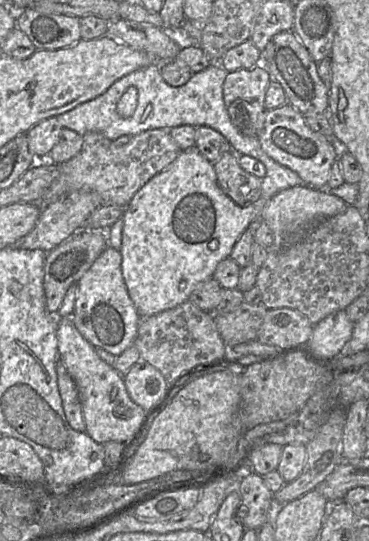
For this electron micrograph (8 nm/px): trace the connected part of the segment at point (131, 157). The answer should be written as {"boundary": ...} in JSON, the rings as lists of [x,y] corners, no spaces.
{"boundary":[[[147,130],[133,136],[127,144],[121,146],[115,146],[112,140],[101,133],[86,133],[83,135],[81,151],[69,161],[58,164],[59,175],[51,183],[39,204],[44,207],[68,193],[92,190],[99,195],[102,206],[126,208],[133,196],[181,153],[169,130]]]}

